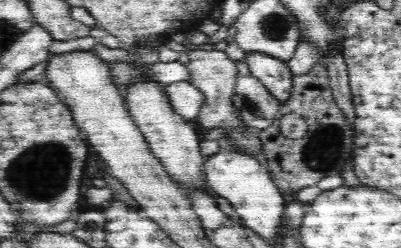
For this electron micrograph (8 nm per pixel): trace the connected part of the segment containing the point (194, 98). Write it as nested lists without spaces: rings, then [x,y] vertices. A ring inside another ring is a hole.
[[[190,81],[174,82],[164,88],[168,94],[171,109],[183,119],[195,122],[199,117],[201,107],[205,105],[203,93]]]

